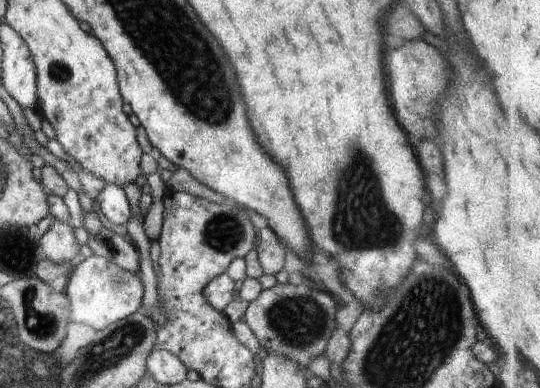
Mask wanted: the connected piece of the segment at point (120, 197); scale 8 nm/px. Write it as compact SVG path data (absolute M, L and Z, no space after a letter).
M107 183L93 200L112 224L125 225L130 220L132 210L121 186Z

